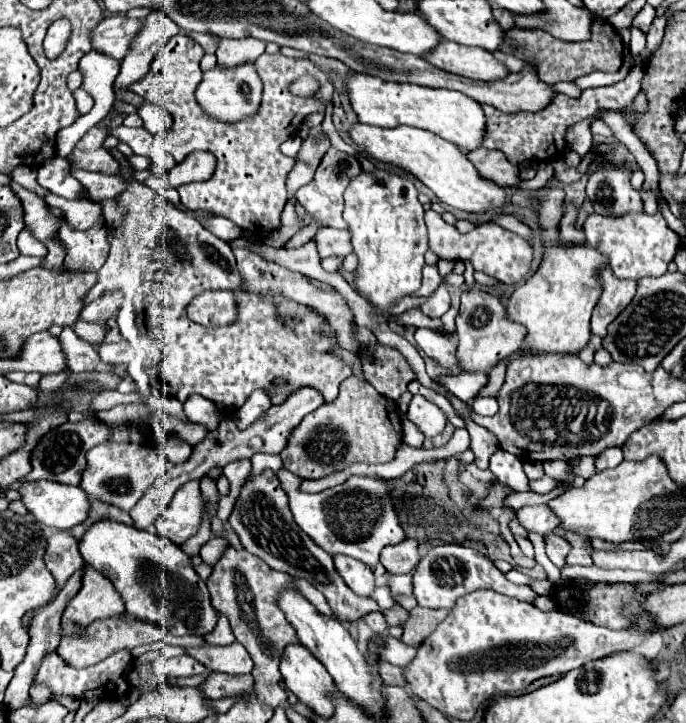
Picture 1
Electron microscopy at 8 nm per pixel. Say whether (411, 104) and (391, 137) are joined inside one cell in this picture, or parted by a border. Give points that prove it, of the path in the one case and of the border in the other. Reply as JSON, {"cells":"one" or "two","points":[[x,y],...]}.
{"cells":"two","points":[[358,121],[386,128],[401,125],[415,126],[416,128],[433,132],[436,136],[448,140],[448,142],[459,146],[465,151]]}

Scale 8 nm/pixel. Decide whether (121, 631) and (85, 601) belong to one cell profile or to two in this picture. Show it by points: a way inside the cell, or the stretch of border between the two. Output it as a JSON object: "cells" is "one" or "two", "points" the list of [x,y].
{"cells":"two","points":[[61,635],[79,633],[79,631],[83,631],[88,624],[97,619],[118,617]]}

